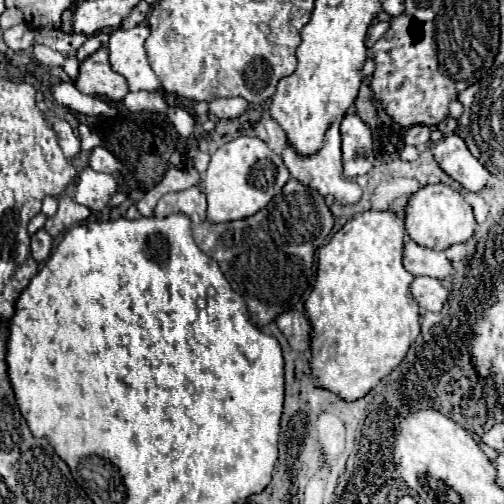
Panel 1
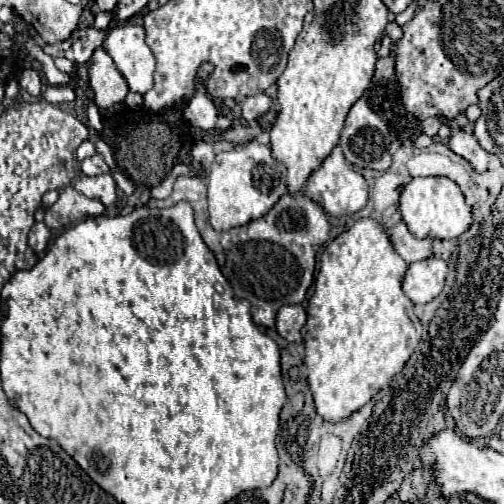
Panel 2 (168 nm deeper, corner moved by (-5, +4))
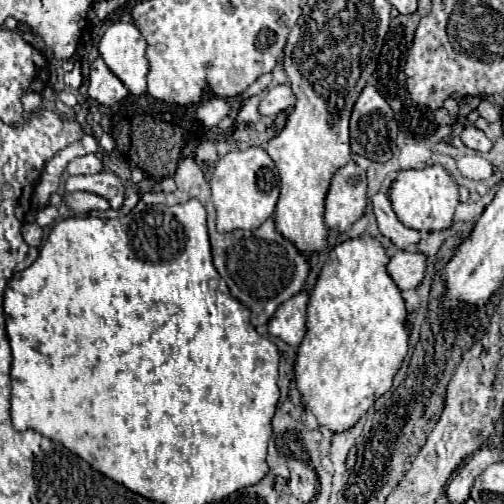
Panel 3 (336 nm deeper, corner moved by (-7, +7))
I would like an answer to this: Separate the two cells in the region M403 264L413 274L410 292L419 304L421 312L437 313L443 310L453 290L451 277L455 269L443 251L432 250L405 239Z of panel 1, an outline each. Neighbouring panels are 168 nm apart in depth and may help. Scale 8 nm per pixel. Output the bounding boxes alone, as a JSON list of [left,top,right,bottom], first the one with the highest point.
[[403,239,455,280],[410,276,453,313]]

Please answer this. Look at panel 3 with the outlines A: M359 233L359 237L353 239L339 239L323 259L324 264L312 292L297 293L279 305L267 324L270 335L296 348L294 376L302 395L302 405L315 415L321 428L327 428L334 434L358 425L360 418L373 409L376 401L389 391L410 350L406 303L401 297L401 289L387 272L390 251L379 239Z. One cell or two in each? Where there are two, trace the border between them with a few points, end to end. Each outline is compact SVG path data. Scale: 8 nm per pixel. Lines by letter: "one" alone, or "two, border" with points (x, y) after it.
A: two, border (309, 293), (305, 308), (305, 331), (297, 347)

